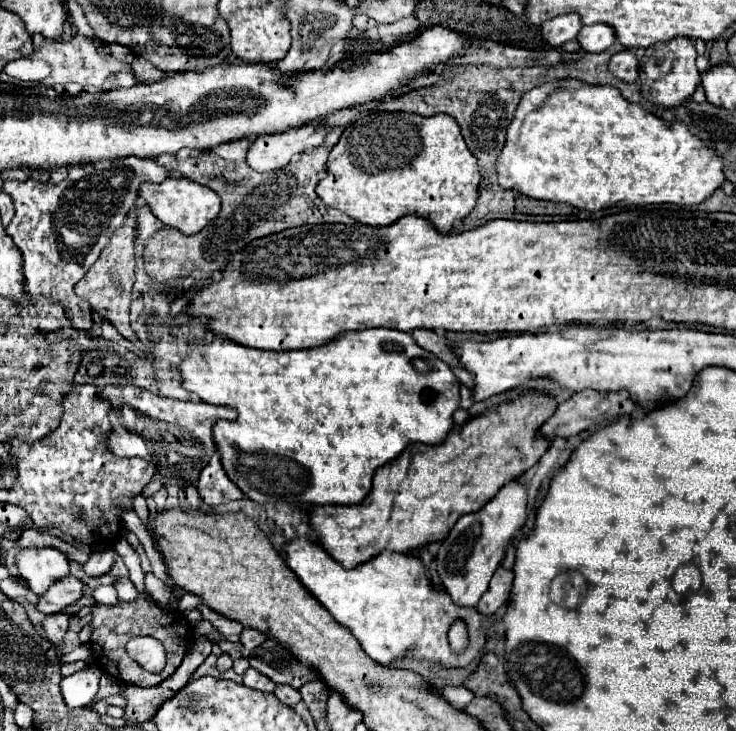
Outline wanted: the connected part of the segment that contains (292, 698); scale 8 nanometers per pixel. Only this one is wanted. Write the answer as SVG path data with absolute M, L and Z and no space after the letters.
M283 684L283 686L277 686L273 694L275 694L285 706L291 706L291 708L301 700L301 694L299 694L297 690L293 690L291 686L285 686L285 684Z

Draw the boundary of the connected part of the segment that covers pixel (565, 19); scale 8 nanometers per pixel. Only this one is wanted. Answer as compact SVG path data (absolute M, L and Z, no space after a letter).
M563 14L563 16L557 16L553 20L543 22L541 32L543 32L543 38L553 48L559 48L567 40L573 40L577 36L577 32L581 30L581 26L583 24L581 24L581 18L577 14Z

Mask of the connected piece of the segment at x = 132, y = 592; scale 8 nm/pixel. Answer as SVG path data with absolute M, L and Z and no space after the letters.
M119 578L113 586L115 586L121 602L135 602L135 598L139 596L137 590L135 590L135 586L133 586L133 582L129 578Z

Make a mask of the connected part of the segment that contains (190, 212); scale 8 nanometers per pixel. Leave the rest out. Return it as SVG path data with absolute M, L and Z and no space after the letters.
M167 178L161 184L141 184L139 188L139 196L145 200L145 204L151 208L151 212L169 228L179 230L181 234L197 234L199 230L205 228L205 224L209 224L221 208L221 200L211 194L211 190L207 190L205 186L199 186L193 180L187 178Z

